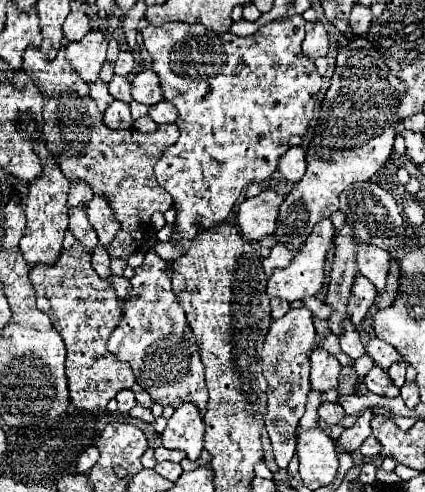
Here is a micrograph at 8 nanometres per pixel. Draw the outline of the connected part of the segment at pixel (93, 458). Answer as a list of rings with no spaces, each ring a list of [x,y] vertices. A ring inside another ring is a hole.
[[[90,446],[90,448],[78,458],[78,466],[76,466],[76,470],[78,470],[80,474],[88,474],[90,468],[98,462],[98,458],[100,458],[100,452],[96,450],[96,446]]]

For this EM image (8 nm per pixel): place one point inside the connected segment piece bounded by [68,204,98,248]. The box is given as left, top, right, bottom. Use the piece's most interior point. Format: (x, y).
(79, 226)

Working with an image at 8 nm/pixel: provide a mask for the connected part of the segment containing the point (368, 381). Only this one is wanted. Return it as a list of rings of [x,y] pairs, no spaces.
[[[374,366],[366,378],[364,378],[364,384],[370,392],[374,394],[380,394],[380,396],[386,396],[386,398],[396,398],[398,396],[398,388],[394,386],[394,382],[390,380],[388,372],[384,372],[380,366]]]

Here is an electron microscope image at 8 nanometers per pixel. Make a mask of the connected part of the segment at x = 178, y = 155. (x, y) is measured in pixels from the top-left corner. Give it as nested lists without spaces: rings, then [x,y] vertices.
[[[302,16],[272,20],[252,36],[234,36],[230,32],[216,34],[206,26],[184,22],[168,22],[160,26],[148,24],[142,30],[144,46],[152,56],[152,70],[158,74],[160,86],[164,88],[164,98],[174,102],[180,112],[176,120],[180,138],[154,166],[160,186],[174,198],[174,208],[178,210],[176,230],[180,234],[178,240],[156,244],[154,250],[160,258],[168,262],[180,258],[198,228],[214,228],[224,222],[248,184],[268,180],[274,174],[280,156],[290,148],[290,136],[306,134],[314,116],[322,78],[318,76],[314,62],[300,50],[304,24],[306,20]]]

